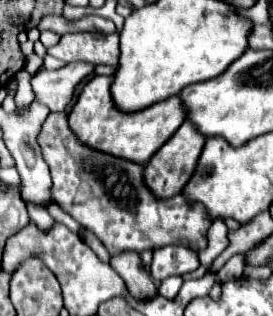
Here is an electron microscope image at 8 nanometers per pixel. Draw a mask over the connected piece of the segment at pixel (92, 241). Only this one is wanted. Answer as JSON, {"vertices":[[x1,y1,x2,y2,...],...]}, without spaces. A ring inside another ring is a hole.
{"vertices":[[85,230,83,232,83,240,85,243,96,253,98,258,103,261,104,263,109,263,110,261,110,254,102,245,102,242,91,232,88,230]]}

